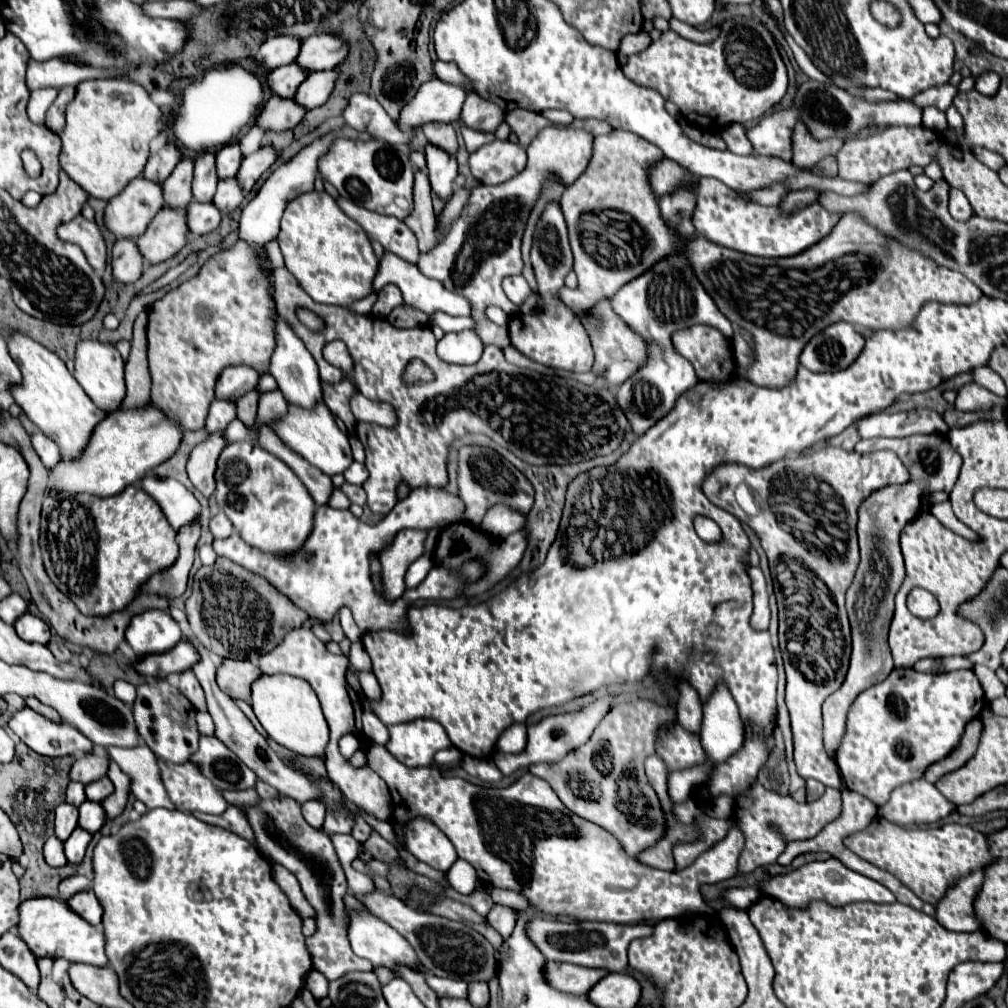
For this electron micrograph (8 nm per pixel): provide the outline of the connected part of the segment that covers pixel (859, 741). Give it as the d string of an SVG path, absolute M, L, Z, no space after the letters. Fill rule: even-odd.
M894 669L882 683L862 691L850 705L846 719L846 733L836 749L836 765L842 773L844 785L868 797L874 805L884 805L890 793L916 779L922 779L924 771L948 757L964 735L964 723L980 717L986 707L984 691L972 671L952 671L940 675L924 675L914 669Z

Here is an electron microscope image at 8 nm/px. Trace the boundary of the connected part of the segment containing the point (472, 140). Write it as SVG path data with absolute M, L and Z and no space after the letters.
M464 129L462 131L462 137L464 137L464 143L466 143L468 153L474 153L478 147L494 141L494 135L492 133L470 133L470 129Z

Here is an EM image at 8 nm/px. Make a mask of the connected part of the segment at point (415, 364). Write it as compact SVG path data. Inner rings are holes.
M412 361L412 363L408 365L408 369L406 369L404 379L406 379L408 383L414 383L414 381L432 381L434 375L432 375L432 371L430 371L422 361Z

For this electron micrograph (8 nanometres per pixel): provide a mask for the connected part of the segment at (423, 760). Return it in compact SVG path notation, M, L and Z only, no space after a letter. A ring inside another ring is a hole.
M410 721L406 725L392 725L390 739L384 747L406 767L426 767L432 763L436 751L448 749L448 737L442 725L438 725L436 721Z

